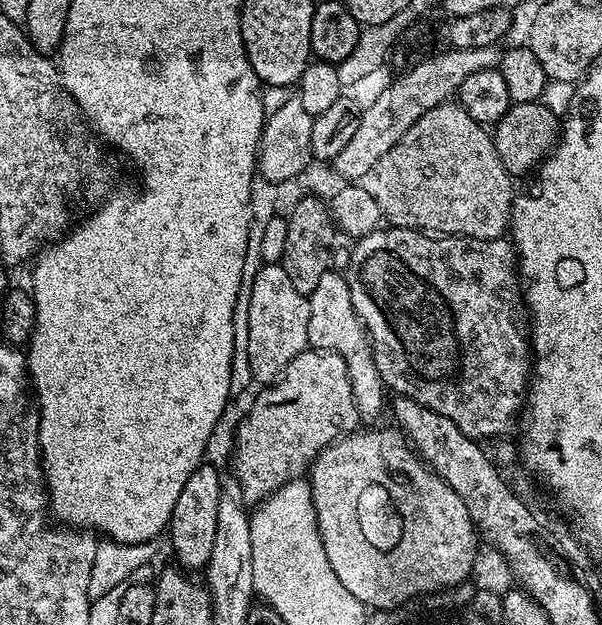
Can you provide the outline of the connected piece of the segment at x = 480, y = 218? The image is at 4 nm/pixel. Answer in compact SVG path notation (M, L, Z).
M446 103L427 111L427 115L415 122L411 131L371 167L369 177L367 188L375 203L379 203L382 218L398 229L415 229L430 235L478 237L487 241L502 236L510 228L514 178L503 167L490 130L482 122L471 119L460 103Z

